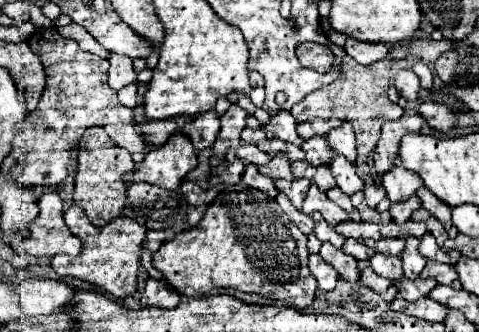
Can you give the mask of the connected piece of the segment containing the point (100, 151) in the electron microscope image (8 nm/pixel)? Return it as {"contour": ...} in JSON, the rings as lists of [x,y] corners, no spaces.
{"contour":[[[88,128],[86,136],[80,140],[80,152],[78,152],[78,174],[76,174],[76,190],[74,190],[74,202],[84,208],[88,220],[96,226],[106,226],[114,218],[118,218],[126,204],[126,190],[128,186],[122,182],[122,174],[134,168],[132,156],[110,142],[108,134],[100,128]]]}

